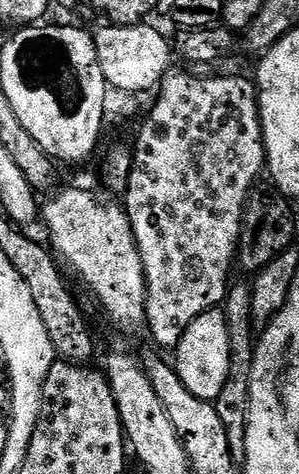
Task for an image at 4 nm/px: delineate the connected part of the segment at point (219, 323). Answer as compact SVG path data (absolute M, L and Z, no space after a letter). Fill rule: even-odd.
M214 308L193 319L183 331L179 346L173 350L173 357L175 374L181 379L181 383L185 383L188 394L199 403L216 401L221 395L221 387L225 387L231 366L231 336L227 317L218 308Z

